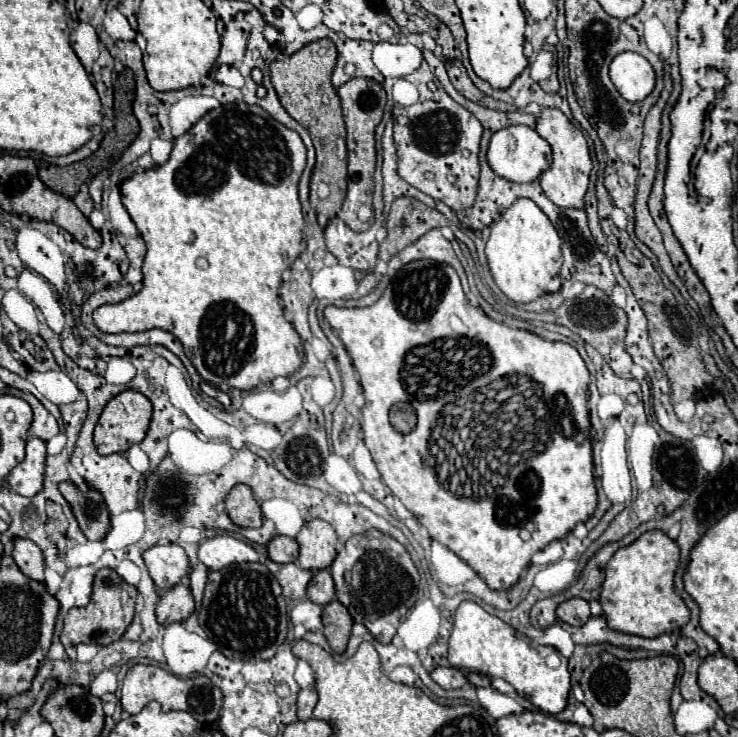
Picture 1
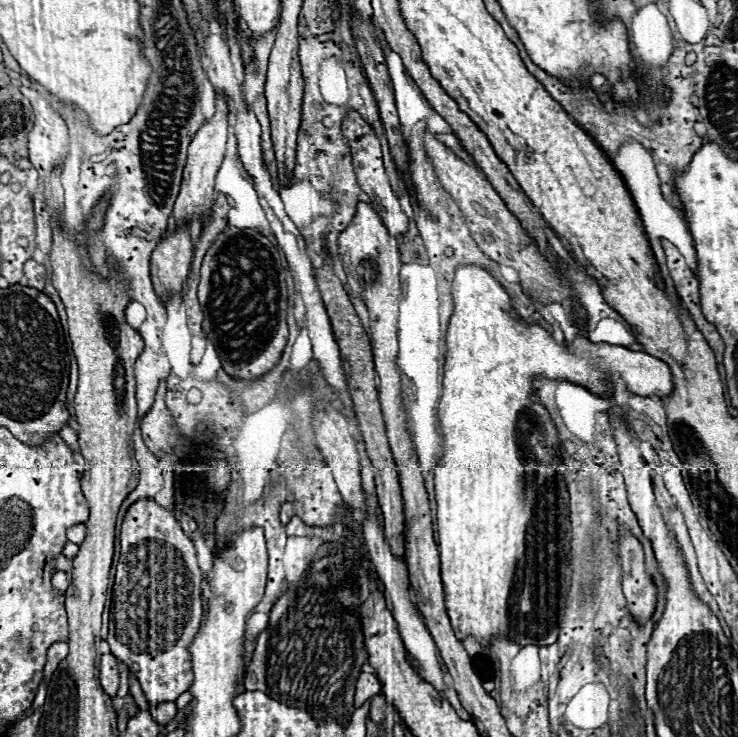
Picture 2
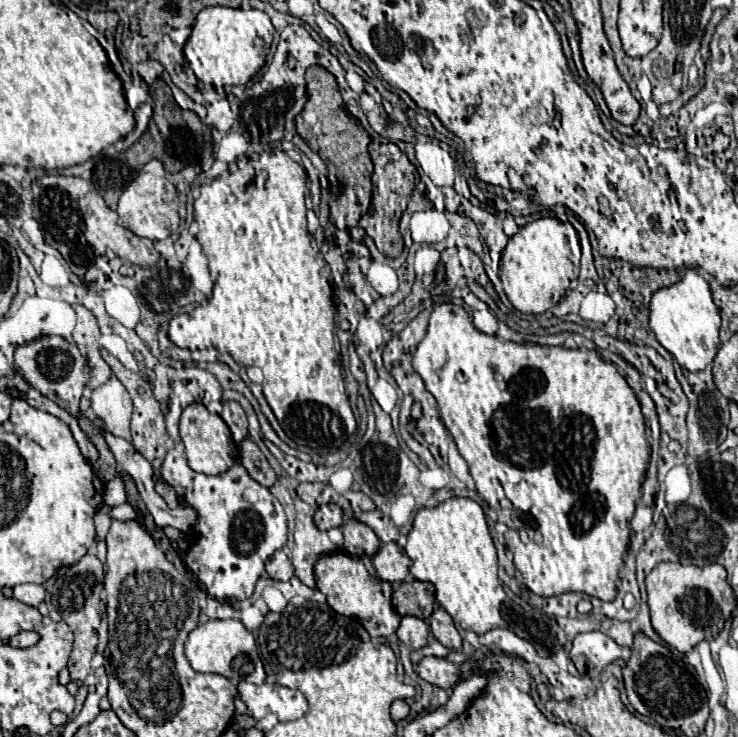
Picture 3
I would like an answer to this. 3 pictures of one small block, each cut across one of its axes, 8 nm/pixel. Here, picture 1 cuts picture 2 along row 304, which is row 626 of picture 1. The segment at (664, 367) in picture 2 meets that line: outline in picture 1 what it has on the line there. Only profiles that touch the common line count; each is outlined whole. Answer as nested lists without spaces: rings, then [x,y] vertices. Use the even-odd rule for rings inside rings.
[[[466,600],[456,608],[454,630],[450,634],[448,646],[448,662],[450,666],[464,668],[468,672],[478,672],[490,678],[504,678],[516,688],[520,696],[548,714],[558,714],[566,706],[570,692],[568,658],[552,646],[536,644],[532,638],[488,614],[480,604],[472,600]]]

